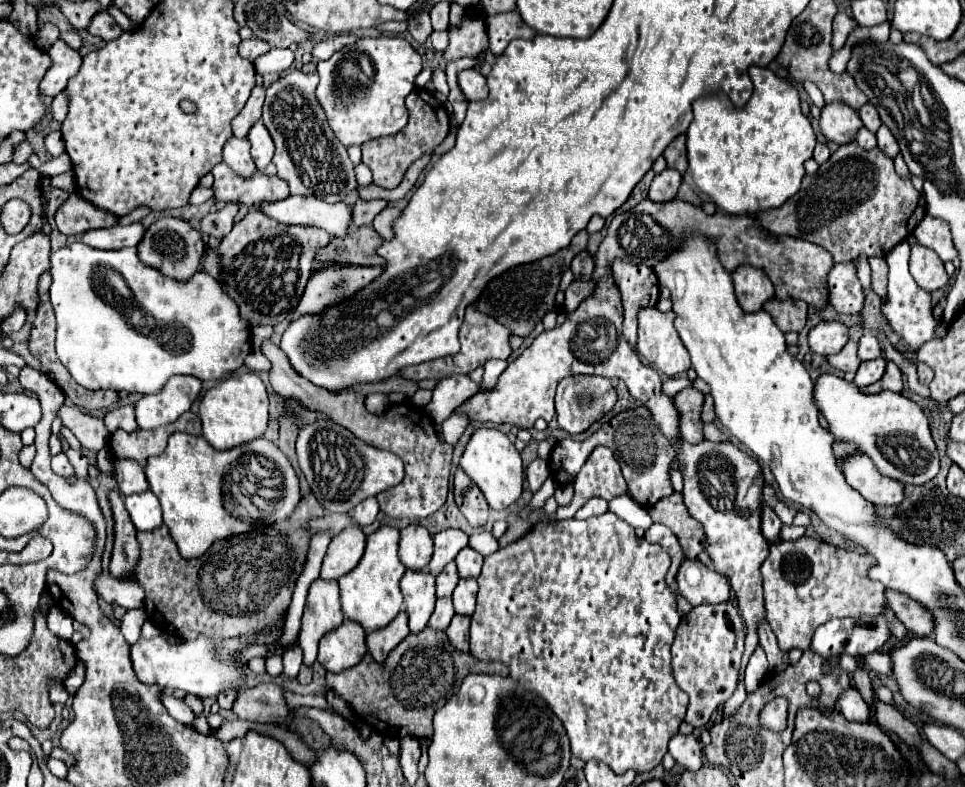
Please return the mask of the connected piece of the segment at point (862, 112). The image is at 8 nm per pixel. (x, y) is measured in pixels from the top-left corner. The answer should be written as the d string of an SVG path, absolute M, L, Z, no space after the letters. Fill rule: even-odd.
M867 103L867 105L863 105L863 107L859 109L859 117L861 117L863 125L865 125L871 133L877 133L877 129L881 127L881 119L879 119L879 115L877 115L877 109L875 109L871 103Z

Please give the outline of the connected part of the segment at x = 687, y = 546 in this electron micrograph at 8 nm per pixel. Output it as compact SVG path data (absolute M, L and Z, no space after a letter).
M673 491L669 497L663 497L649 507L649 515L653 523L667 525L677 535L687 559L697 559L697 555L705 549L705 531L697 519L689 517L683 503L683 493Z

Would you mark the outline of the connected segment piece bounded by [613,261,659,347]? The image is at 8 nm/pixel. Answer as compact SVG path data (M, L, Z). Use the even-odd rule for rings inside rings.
M625 261L613 263L613 279L621 291L625 309L623 337L631 347L637 343L637 313L643 307L653 307L659 301L659 281L653 269L645 265L631 265Z

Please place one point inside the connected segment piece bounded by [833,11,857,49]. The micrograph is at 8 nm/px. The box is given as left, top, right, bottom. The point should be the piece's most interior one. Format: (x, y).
(842, 24)

